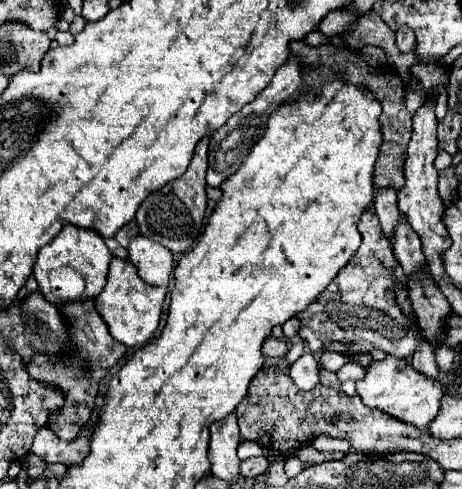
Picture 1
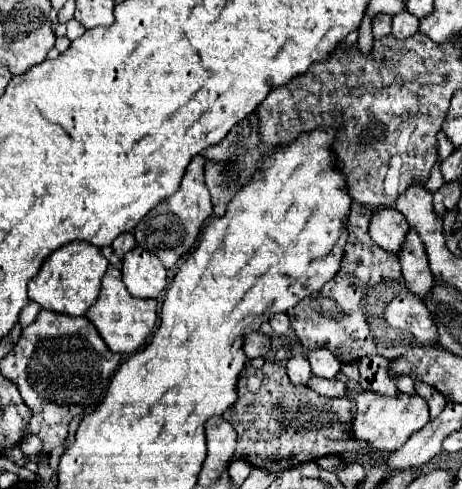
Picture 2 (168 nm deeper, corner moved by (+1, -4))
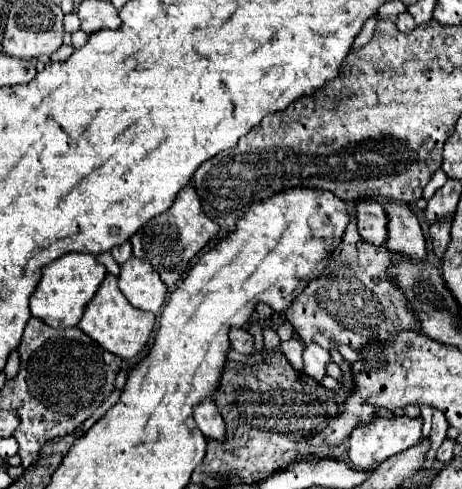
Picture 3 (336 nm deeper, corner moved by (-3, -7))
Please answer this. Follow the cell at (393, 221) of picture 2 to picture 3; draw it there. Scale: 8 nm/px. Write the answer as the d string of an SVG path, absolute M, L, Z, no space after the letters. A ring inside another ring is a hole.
M374 199L358 201L354 205L356 219L358 219L358 233L364 237L366 243L384 245L386 241L386 213L382 203Z

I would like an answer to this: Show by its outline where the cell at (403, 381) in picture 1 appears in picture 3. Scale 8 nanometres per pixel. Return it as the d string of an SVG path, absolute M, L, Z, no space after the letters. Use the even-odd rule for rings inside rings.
M378 417L374 419L374 423L366 425L366 427L358 427L358 431L354 431L354 435L350 435L348 439L348 459L352 463L352 467L358 467L358 471L368 471L374 463L382 463L388 457L406 451L408 447L412 447L414 443L420 441L420 431L422 431L422 417L412 419L412 417L394 417L394 419L384 419Z

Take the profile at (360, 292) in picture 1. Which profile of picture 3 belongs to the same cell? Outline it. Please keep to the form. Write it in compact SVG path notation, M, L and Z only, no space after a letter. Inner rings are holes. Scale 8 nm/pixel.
M352 217L322 275L310 279L304 291L284 311L284 317L294 325L294 331L302 343L316 343L324 349L348 345L358 351L362 345L376 341L376 335L380 341L384 341L386 335L394 331L420 331L418 321L410 319L406 299L402 299L402 295L398 295L398 291L394 291L394 287L382 279L386 263L390 263L390 251L382 245L364 243L364 239L358 235L356 219Z

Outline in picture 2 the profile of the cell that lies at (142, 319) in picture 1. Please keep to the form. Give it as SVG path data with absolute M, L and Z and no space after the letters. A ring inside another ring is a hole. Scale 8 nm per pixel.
M110 268L110 272L102 278L100 296L96 304L90 306L90 310L86 312L86 318L98 328L102 340L108 344L110 350L120 354L134 354L156 328L156 320L158 320L156 306L158 300L134 298L122 282L122 272L118 268Z

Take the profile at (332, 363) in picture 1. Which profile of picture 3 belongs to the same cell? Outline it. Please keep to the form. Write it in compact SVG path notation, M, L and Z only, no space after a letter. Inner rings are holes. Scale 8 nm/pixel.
M306 345L306 349L304 349L304 371L306 371L306 375L314 377L316 381L322 381L322 377L326 375L328 363L330 363L330 353L326 349Z

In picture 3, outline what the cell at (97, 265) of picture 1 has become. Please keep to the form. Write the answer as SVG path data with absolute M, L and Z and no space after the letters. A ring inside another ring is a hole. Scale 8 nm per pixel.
M70 253L70 255L64 255L62 259L52 261L50 265L46 265L42 269L40 283L30 297L32 317L40 319L42 323L46 323L54 329L74 327L82 319L82 313L84 313L88 301L98 291L104 275L106 275L106 269L96 261L94 255Z

